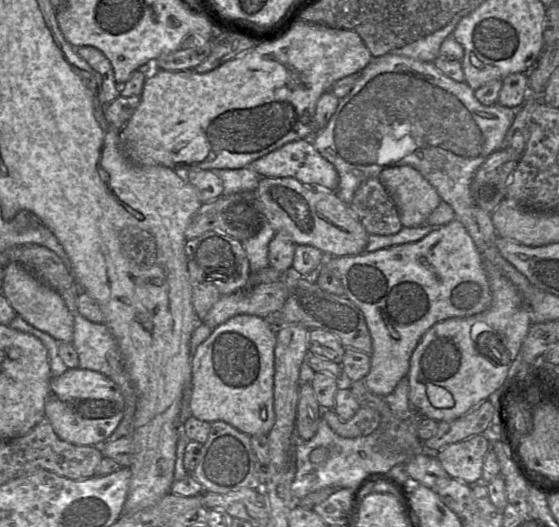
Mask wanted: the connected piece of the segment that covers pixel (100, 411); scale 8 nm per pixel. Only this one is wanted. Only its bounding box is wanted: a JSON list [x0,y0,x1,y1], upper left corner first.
[45,367,125,446]

